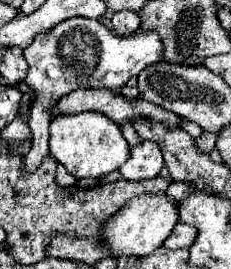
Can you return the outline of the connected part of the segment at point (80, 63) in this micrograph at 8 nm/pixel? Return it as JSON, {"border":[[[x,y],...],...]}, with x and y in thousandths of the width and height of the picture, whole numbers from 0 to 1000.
{"border":[[[303,67],[303,74],[260,82],[251,97],[234,97],[225,112],[208,112],[199,126],[165,126],[156,149],[139,156],[139,171],[121,171],[104,186],[104,208],[113,208],[113,230],[130,245],[121,283],[113,283],[113,312],[139,320],[147,342],[165,349],[165,364],[156,364],[134,398],[121,450],[130,483],[139,483],[139,558],[104,580],[104,647],[139,647],[147,632],[165,632],[165,617],[190,595],[190,580],[216,572],[208,565],[212,468],[234,372],[268,364],[277,349],[303,349],[303,335],[329,335],[329,327],[459,320],[459,327],[485,327],[485,335],[519,335],[615,253],[649,245],[649,238],[675,238],[701,216],[701,156],[693,156],[693,141],[684,141],[675,119],[511,134],[511,126],[476,119],[433,74]]]}

